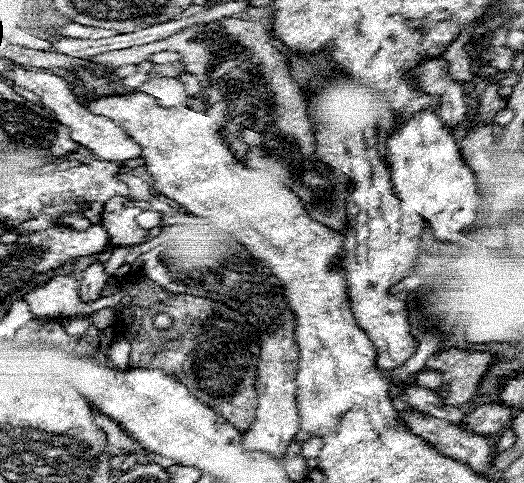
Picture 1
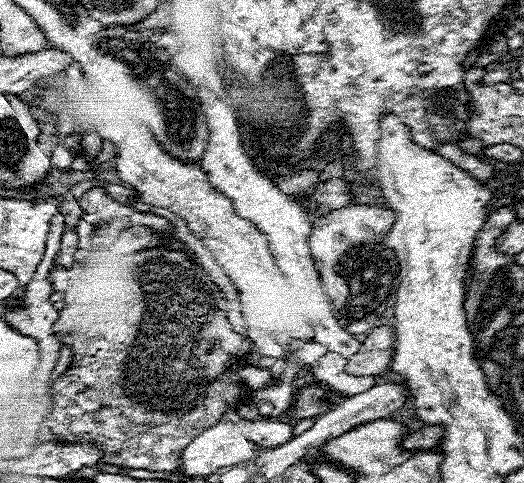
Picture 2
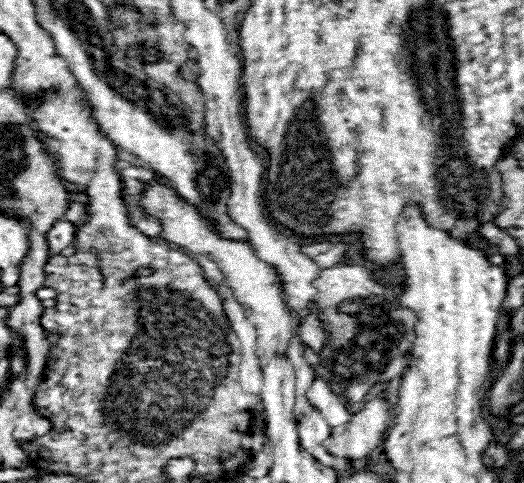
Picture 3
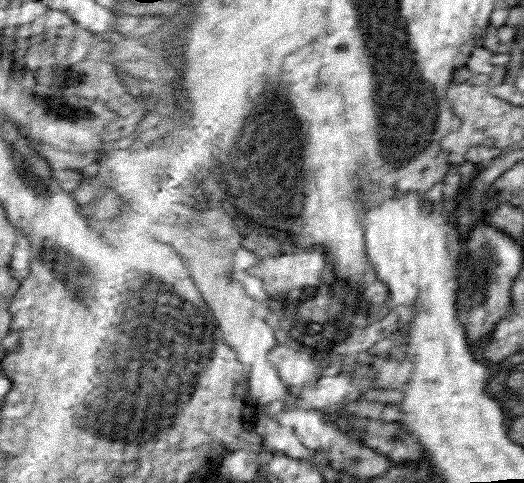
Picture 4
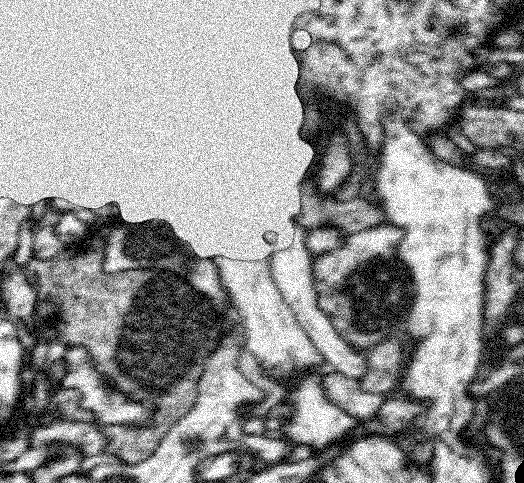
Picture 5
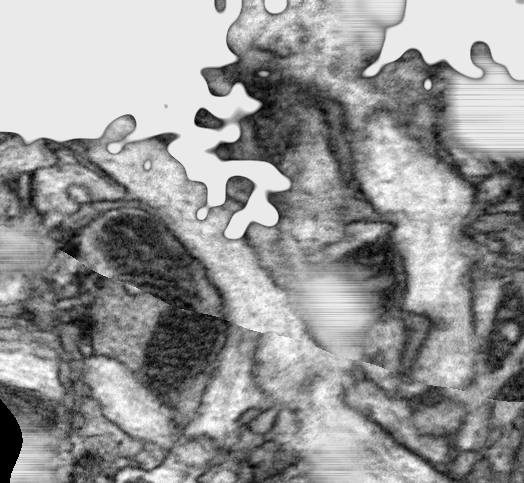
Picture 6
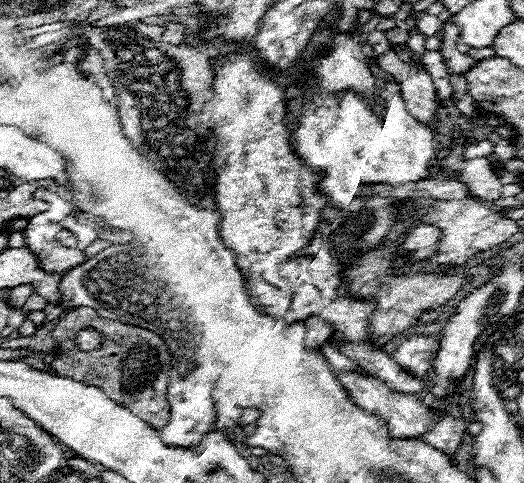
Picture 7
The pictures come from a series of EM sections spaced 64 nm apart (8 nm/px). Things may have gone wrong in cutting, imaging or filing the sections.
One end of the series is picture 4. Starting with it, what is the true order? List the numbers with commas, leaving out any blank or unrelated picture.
4, 3, 2, 5, 6, 1, 7

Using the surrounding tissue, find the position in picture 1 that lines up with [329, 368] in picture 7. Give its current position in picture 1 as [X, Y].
[408, 422]

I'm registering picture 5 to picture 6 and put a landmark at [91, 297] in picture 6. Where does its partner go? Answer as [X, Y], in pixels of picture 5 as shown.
[63, 279]

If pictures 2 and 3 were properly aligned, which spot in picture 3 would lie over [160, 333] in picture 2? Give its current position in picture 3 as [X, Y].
[149, 357]

